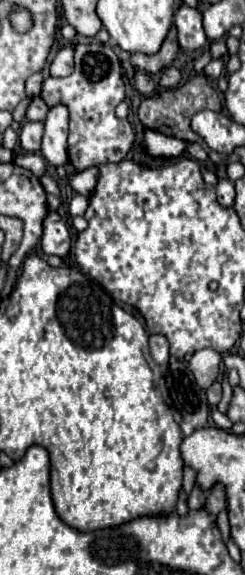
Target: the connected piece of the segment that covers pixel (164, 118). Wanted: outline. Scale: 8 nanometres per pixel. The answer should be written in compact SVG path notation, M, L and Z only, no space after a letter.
M196 75L194 79L190 79L188 83L184 83L180 87L166 89L162 93L148 97L148 99L142 99L140 109L138 109L138 117L146 129L152 129L152 131L158 131L164 135L172 135L182 141L200 141L200 137L196 137L196 133L190 127L192 115L196 115L200 109L212 109L212 111L222 109L218 93L214 91L214 87L208 83L208 79L204 75Z

